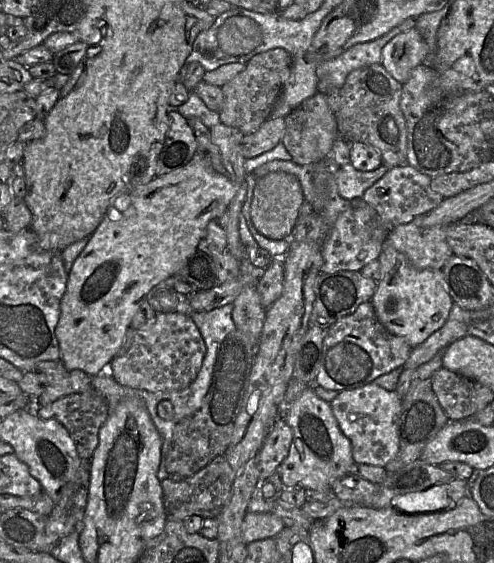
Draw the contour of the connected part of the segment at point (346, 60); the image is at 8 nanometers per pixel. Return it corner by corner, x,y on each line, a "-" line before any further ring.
402,22
385,35
364,43
358,43
334,59
321,62
316,69
318,92
341,89
347,76
355,69
372,64
381,64
383,47
396,35
400,34

